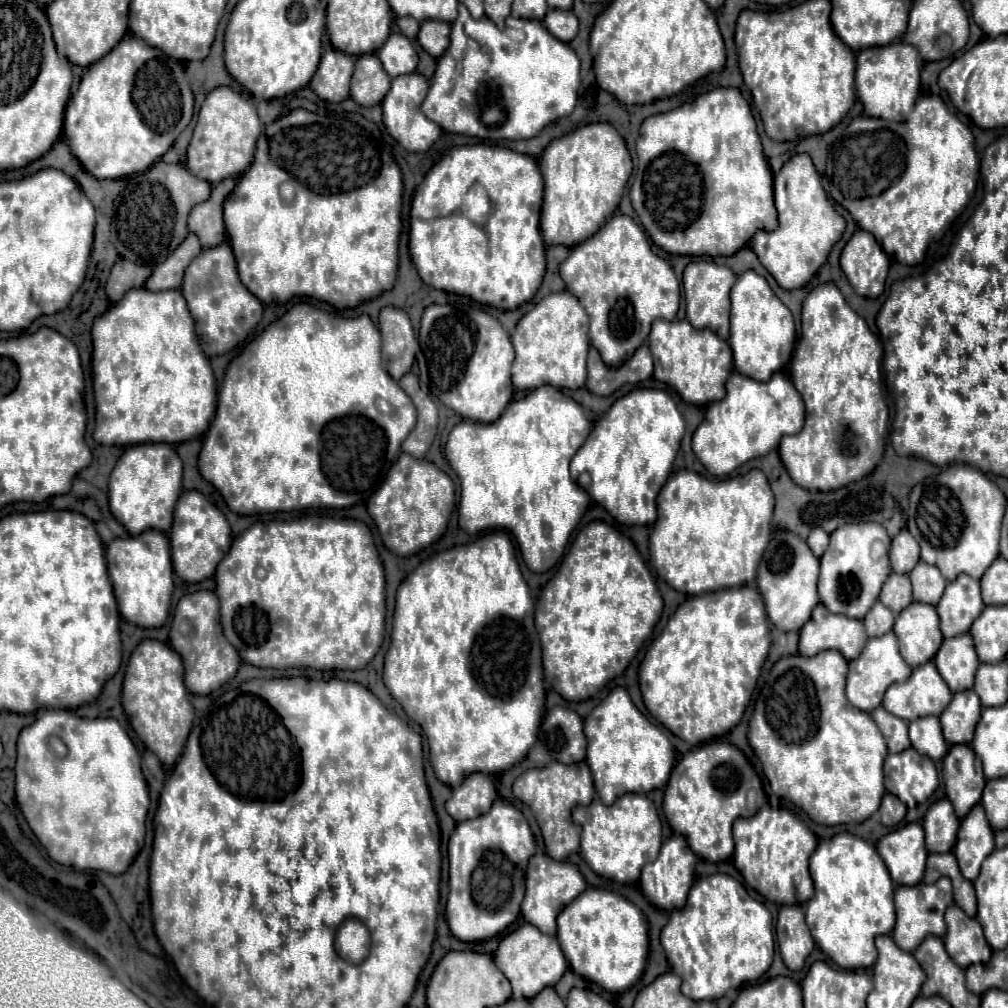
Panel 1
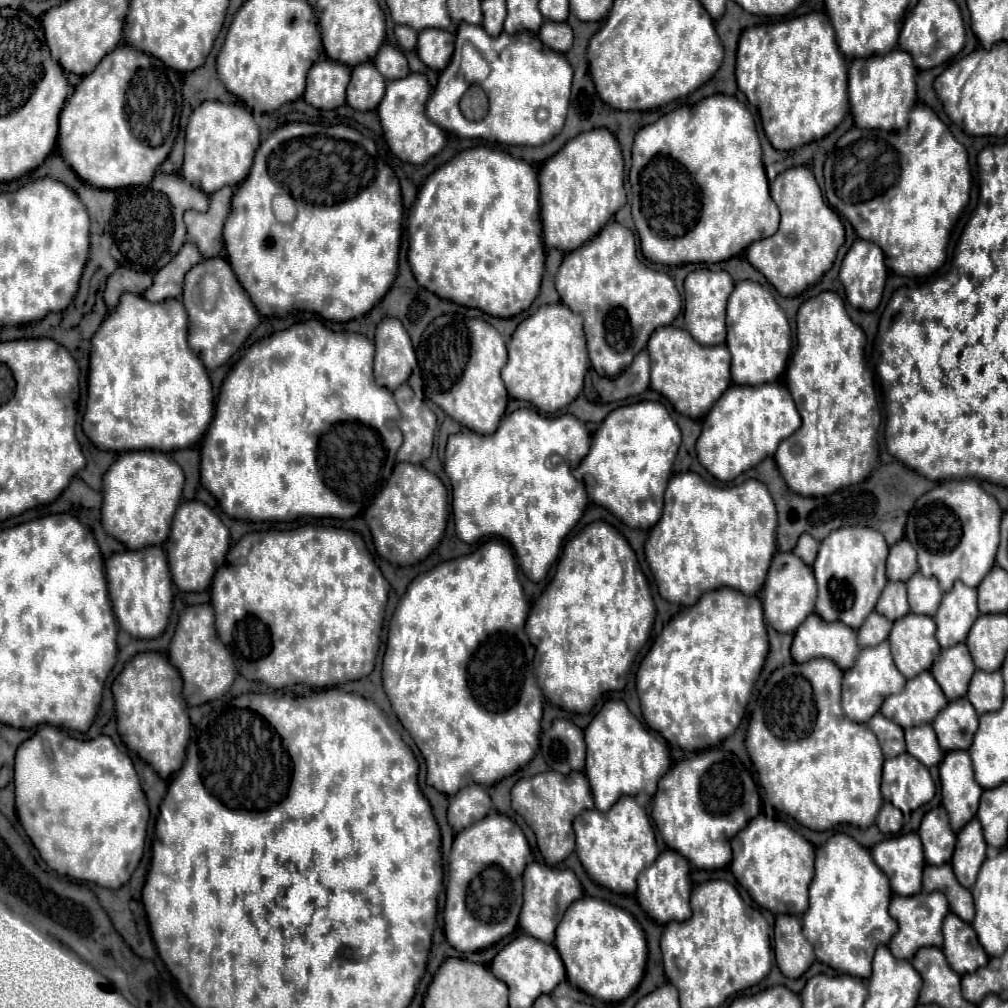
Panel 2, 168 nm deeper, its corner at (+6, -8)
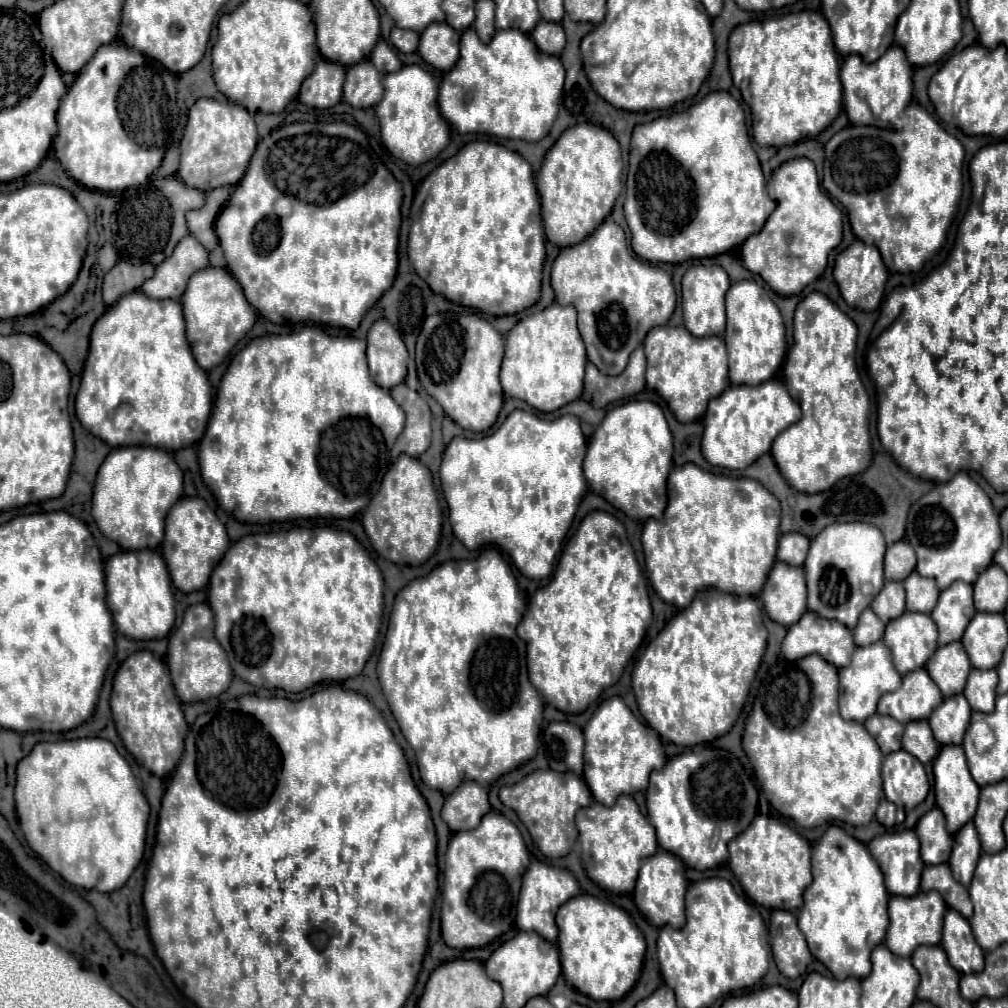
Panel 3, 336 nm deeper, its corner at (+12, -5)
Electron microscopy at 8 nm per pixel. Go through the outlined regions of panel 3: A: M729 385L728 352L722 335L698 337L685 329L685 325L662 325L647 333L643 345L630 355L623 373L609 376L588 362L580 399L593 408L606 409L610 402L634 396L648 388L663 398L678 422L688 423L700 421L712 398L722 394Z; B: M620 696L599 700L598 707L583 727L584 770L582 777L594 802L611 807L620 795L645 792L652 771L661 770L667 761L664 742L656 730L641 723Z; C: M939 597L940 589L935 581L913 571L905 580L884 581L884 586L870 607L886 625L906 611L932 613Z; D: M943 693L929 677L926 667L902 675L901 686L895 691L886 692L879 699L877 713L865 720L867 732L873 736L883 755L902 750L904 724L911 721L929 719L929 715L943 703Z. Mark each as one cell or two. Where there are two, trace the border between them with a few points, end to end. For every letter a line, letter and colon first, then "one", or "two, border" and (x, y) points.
A: two, border (643, 345), (645, 385), (647, 387)
B: one
C: two, border (902, 581), (905, 596), (906, 610)
D: two, border (877, 713), (895, 718), (903, 725)

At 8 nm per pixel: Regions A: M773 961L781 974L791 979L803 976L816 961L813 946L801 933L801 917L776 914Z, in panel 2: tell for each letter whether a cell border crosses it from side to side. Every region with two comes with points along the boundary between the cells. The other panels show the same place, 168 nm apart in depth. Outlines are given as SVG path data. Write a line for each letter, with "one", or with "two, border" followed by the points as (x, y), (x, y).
A: one

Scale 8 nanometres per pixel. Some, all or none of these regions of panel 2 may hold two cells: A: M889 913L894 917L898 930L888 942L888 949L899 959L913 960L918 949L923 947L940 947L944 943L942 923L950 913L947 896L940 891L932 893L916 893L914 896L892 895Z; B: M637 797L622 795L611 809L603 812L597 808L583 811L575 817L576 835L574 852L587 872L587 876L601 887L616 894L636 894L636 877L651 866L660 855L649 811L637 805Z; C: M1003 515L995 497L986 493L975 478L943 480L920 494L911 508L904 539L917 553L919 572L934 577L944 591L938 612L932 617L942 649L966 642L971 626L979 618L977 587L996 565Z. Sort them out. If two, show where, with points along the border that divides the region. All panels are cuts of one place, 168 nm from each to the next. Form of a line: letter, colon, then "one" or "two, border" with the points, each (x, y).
A: one
B: one
C: two, border (976, 588), (958, 580), (948, 591), (944, 592)

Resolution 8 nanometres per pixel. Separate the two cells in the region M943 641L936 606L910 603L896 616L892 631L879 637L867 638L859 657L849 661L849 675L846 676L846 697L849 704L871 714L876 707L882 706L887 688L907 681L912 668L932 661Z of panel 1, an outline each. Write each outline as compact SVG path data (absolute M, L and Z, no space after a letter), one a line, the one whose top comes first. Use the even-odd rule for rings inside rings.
M913 602L901 610L892 629L910 668L932 661L944 641L936 606Z
M893 631L879 637L867 638L859 657L852 660L849 661L849 675L846 676L846 697L854 708L869 714L876 707L882 706L888 687L907 681L912 672L912 668L901 657L898 639Z

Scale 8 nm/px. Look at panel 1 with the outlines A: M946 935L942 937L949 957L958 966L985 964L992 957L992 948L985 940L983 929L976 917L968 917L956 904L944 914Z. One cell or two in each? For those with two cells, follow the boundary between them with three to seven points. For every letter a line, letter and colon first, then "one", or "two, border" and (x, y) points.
A: one

